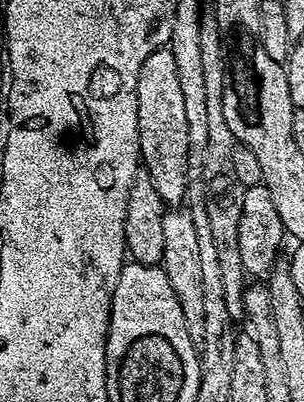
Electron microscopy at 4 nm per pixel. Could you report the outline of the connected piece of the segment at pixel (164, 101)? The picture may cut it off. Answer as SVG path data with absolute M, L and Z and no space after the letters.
M169 47L148 54L144 66L140 66L140 78L136 82L136 118L140 130L141 167L152 178L165 204L181 205L188 190L188 118L184 114L184 93L180 87L180 73L176 71L176 58L172 58Z

